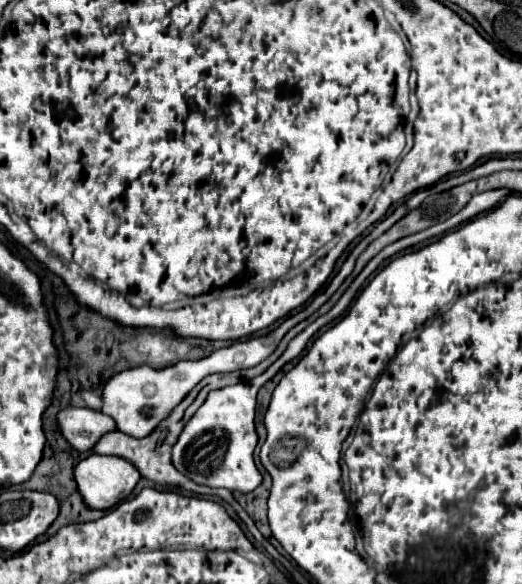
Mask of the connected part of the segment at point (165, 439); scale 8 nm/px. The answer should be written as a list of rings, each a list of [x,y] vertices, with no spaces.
[[[209,376],[209,378],[203,378],[203,382],[199,382],[199,386],[195,386],[195,390],[191,390],[191,394],[187,394],[187,398],[171,412],[171,418],[167,418],[167,422],[163,422],[163,426],[159,426],[159,430],[155,430],[155,434],[149,434],[147,438],[133,438],[133,436],[127,436],[123,432],[111,432],[111,434],[105,434],[97,444],[95,444],[95,450],[97,454],[115,454],[115,456],[121,456],[125,460],[131,460],[131,462],[137,462],[137,468],[141,472],[141,476],[157,482],[157,484],[171,484],[171,486],[181,486],[181,472],[175,470],[173,462],[171,462],[171,448],[173,444],[177,442],[179,434],[181,434],[181,428],[179,428],[179,422],[185,414],[185,410],[195,402],[197,394],[201,392],[201,388],[205,388],[209,382],[217,382],[217,378],[221,380],[221,376]]]

